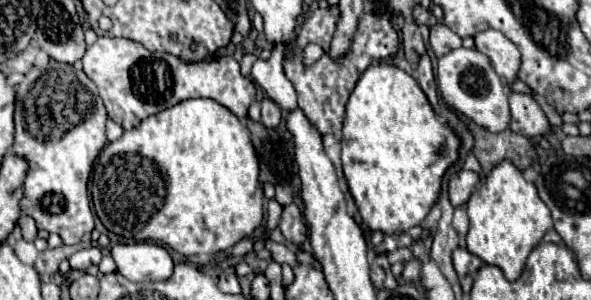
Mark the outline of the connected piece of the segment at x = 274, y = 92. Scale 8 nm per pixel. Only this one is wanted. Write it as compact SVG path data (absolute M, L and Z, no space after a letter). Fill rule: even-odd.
M276 45L272 49L272 57L268 61L258 59L252 67L252 79L268 93L272 101L276 101L284 111L294 111L298 107L296 103L296 91L294 85L288 81L282 69L282 45Z

